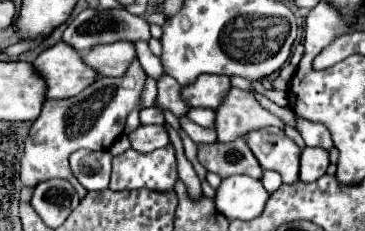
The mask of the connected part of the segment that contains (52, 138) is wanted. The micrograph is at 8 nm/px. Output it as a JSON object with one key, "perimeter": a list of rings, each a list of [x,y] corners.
{"perimeter":[[[134,62],[128,72],[120,78],[98,78],[94,84],[90,84],[86,90],[82,90],[78,96],[64,98],[64,100],[46,100],[42,114],[32,124],[26,146],[24,146],[24,158],[22,158],[22,170],[20,178],[24,186],[38,186],[40,182],[62,178],[68,180],[80,198],[86,196],[86,190],[78,184],[78,180],[72,176],[68,166],[68,156],[80,148],[88,150],[108,150],[110,144],[122,136],[126,116],[140,108],[142,90],[146,84],[146,74],[140,66],[140,62]]]}

